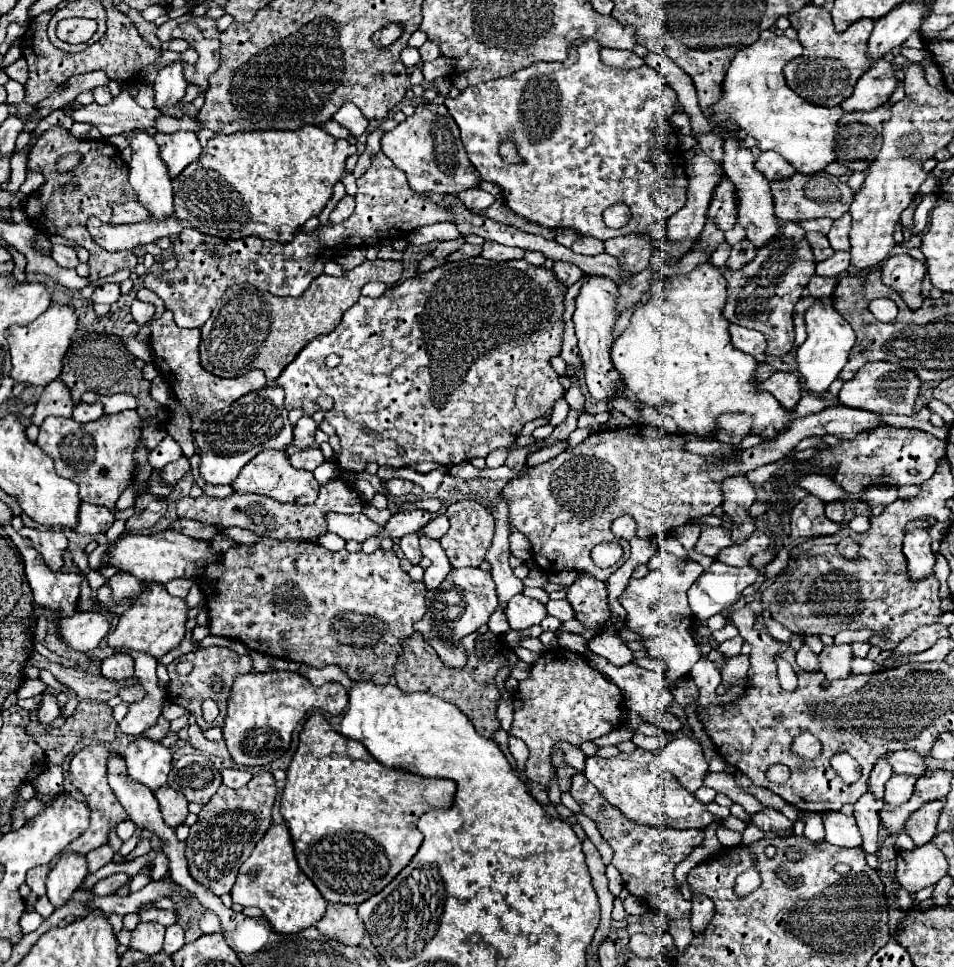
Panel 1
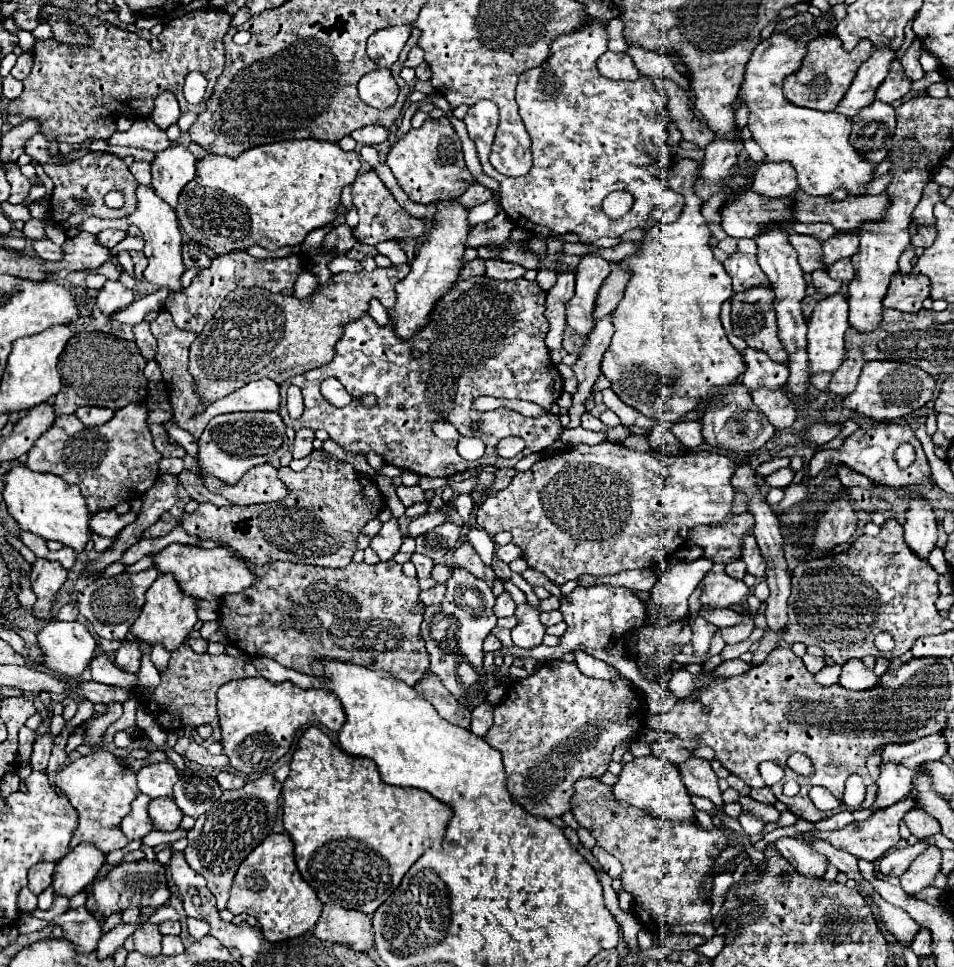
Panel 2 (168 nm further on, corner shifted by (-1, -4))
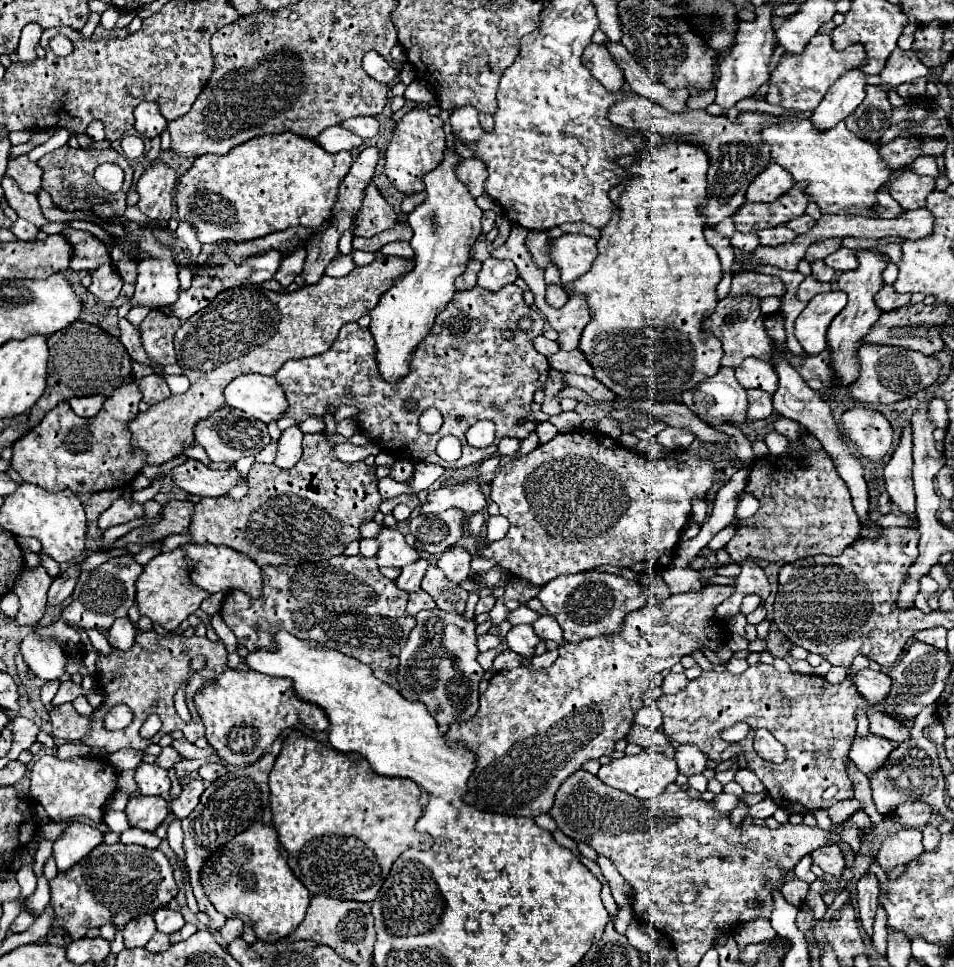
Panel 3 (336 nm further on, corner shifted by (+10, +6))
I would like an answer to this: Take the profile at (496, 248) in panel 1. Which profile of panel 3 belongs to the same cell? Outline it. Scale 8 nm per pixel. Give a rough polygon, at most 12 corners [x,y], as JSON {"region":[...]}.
{"region":[[510,260],[482,262],[478,286],[500,290],[518,278]]}

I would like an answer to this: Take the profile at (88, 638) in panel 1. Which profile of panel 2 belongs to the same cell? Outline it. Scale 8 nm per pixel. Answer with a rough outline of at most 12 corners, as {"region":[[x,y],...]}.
{"region":[[85,624],[43,626],[41,664],[67,680],[83,674],[97,648]]}

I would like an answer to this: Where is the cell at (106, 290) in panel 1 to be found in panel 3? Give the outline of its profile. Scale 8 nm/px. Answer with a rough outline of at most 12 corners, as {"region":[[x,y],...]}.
{"region":[[112,266],[92,272],[88,290],[102,302],[120,296],[122,278]]}

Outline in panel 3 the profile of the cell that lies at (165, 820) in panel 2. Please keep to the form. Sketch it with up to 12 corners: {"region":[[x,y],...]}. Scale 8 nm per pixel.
{"region":[[132,796],[130,826],[154,832],[168,816],[162,796]]}

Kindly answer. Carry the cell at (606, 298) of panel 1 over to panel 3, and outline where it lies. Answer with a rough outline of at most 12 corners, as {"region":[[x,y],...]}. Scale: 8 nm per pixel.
{"region":[[564,234],[552,242],[552,260],[564,286],[586,274],[596,240]]}

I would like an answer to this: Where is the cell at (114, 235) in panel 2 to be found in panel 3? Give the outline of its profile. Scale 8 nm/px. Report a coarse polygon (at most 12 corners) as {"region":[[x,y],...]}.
{"region":[[68,228],[72,270],[110,264],[108,248],[92,232]]}

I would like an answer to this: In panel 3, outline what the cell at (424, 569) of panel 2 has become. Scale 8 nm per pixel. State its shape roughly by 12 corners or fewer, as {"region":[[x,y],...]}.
{"region":[[428,560],[402,568],[396,580],[406,592],[420,590]]}

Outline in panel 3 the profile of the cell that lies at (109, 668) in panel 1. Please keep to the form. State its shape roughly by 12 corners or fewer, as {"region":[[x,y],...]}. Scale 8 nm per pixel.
{"region":[[120,618],[108,630],[108,642],[116,650],[130,650],[134,626]]}

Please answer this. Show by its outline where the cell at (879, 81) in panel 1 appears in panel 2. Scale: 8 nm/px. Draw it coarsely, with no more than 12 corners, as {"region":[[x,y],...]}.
{"region":[[899,60],[891,62],[889,76],[875,98],[881,102],[901,100],[913,80]]}

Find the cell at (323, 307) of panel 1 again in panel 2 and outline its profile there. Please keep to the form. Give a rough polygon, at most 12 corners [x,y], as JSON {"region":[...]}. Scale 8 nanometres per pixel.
{"region":[[409,264],[341,272],[309,298],[233,290],[189,346],[207,408],[335,356],[395,304]]}

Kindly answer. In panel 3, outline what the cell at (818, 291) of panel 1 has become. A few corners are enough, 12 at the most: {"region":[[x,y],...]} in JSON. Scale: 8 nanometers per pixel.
{"region":[[812,262],[812,276],[832,282],[836,272],[824,262]]}

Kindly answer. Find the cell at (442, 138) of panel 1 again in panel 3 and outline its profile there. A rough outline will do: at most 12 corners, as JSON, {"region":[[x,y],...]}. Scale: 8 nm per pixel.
{"region":[[414,108],[394,126],[384,172],[396,190],[424,190],[442,164],[442,120]]}

